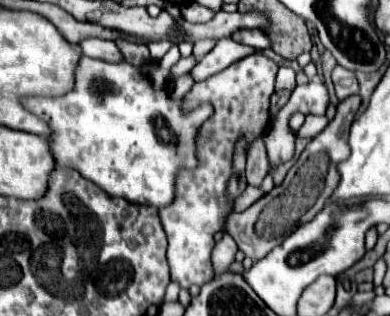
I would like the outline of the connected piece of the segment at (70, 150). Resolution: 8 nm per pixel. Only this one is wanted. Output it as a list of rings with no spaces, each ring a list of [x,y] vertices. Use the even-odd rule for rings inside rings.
[[[173,45],[163,56],[161,67],[147,69],[133,67],[127,61],[107,63],[81,55],[75,85],[69,93],[61,97],[23,97],[21,105],[49,125],[49,149],[57,167],[77,169],[109,195],[165,207],[173,201],[177,171],[197,165],[193,137],[213,113],[209,105],[181,113],[183,99],[171,99],[169,69],[179,57],[179,49]]]

